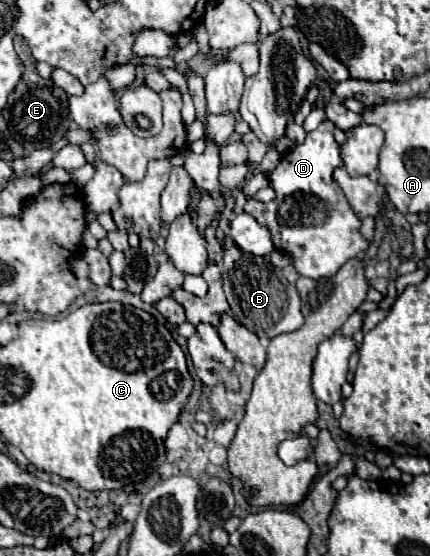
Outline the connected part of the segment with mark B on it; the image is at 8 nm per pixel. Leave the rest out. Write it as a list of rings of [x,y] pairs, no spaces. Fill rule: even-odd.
[[[223,245],[223,289],[231,307],[231,315],[253,331],[259,339],[273,339],[281,333],[297,331],[303,325],[299,295],[295,287],[279,277],[279,271],[269,265],[267,257],[245,257],[233,245]]]

